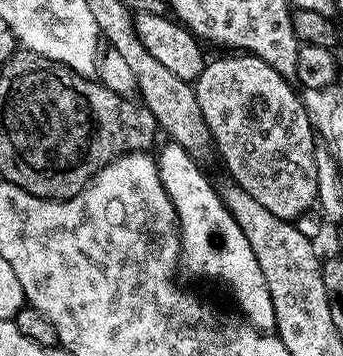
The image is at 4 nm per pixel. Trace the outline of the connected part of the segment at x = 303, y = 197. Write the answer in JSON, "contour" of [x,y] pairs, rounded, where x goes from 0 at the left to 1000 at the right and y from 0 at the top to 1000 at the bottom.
{"contour":[[[659,149],[650,166],[615,163],[583,216],[566,225],[571,284],[583,284],[583,317],[606,340],[612,388],[630,424],[647,433],[647,458],[673,506],[711,542],[758,565],[770,587],[805,598],[805,610],[863,621],[924,573],[921,430],[915,357],[880,278],[854,256],[848,225],[828,219],[793,183],[726,149]]]}

